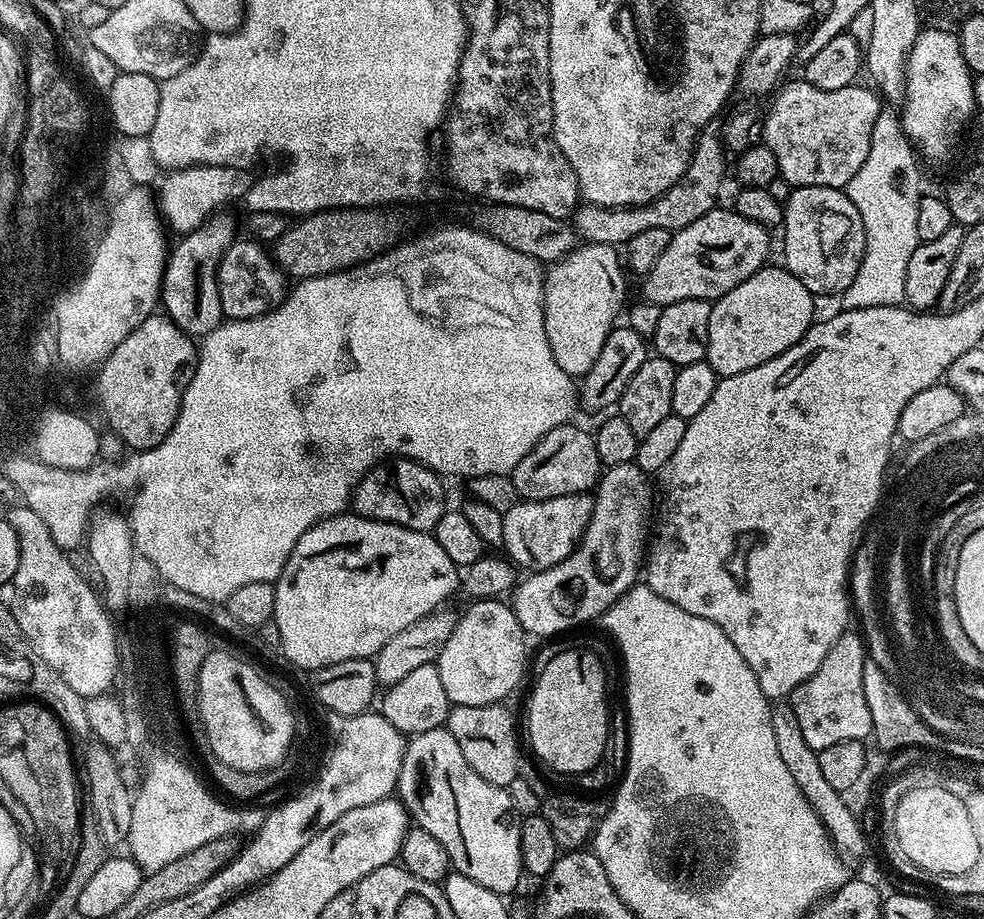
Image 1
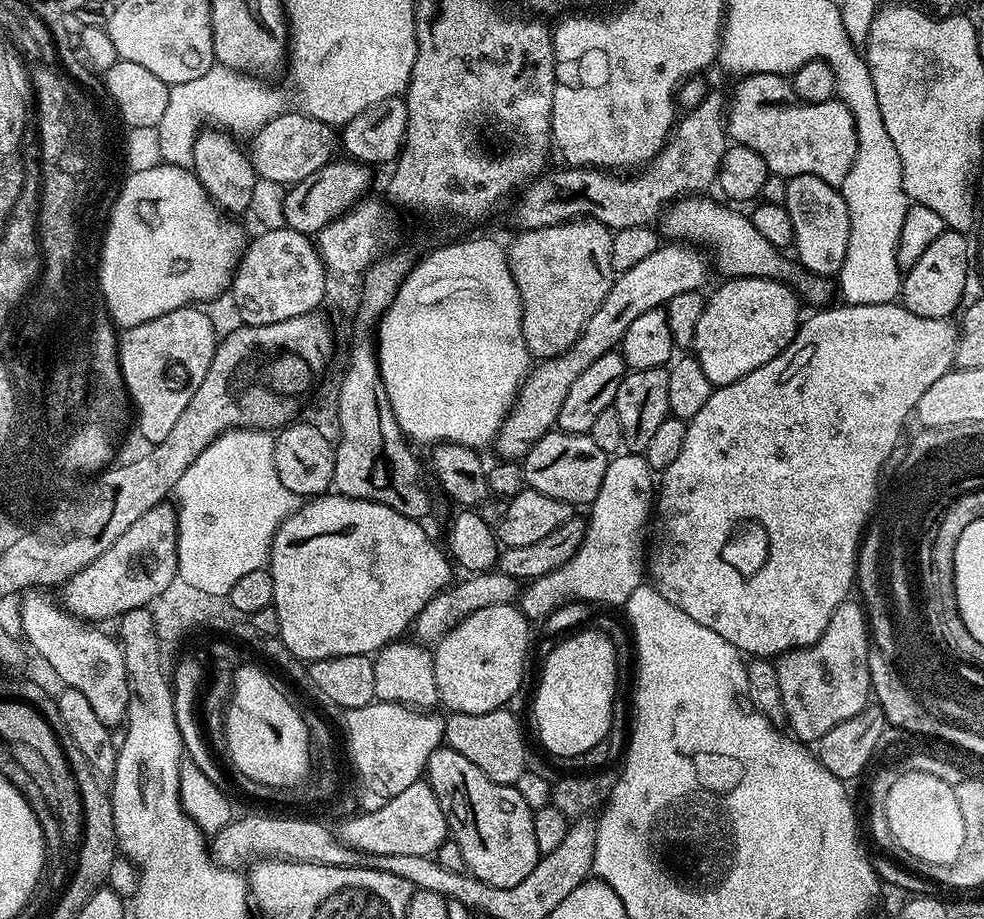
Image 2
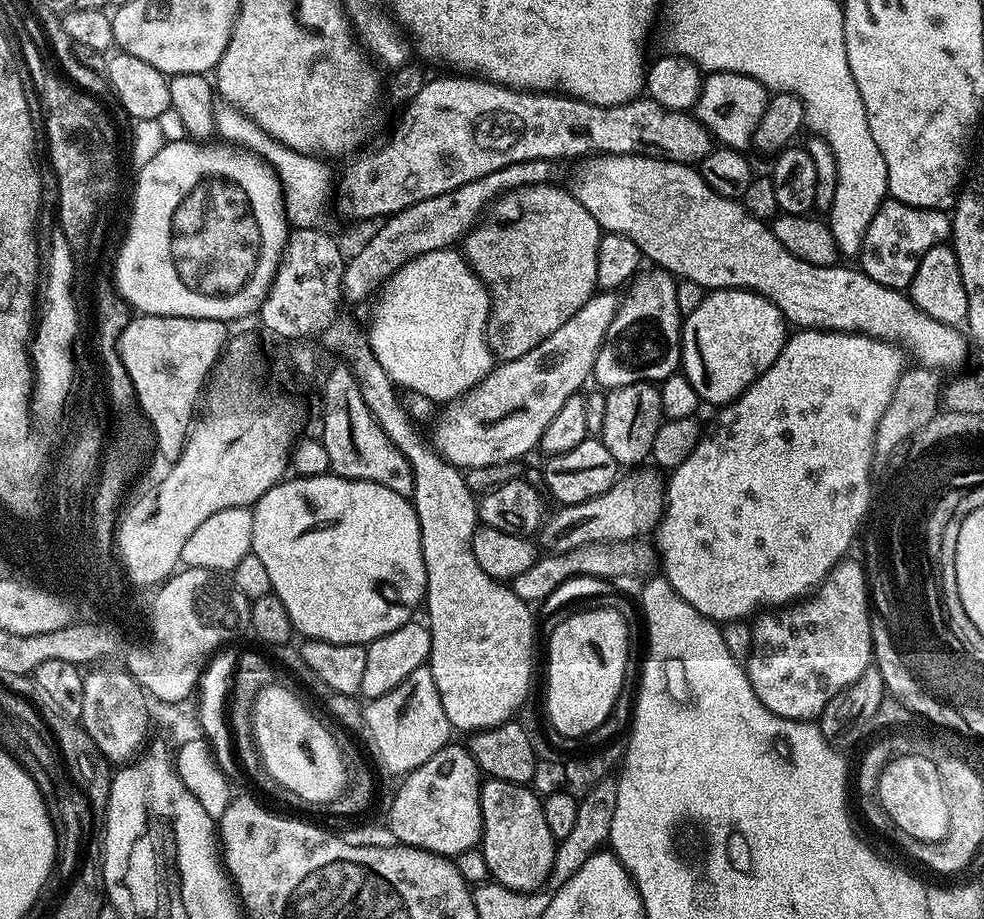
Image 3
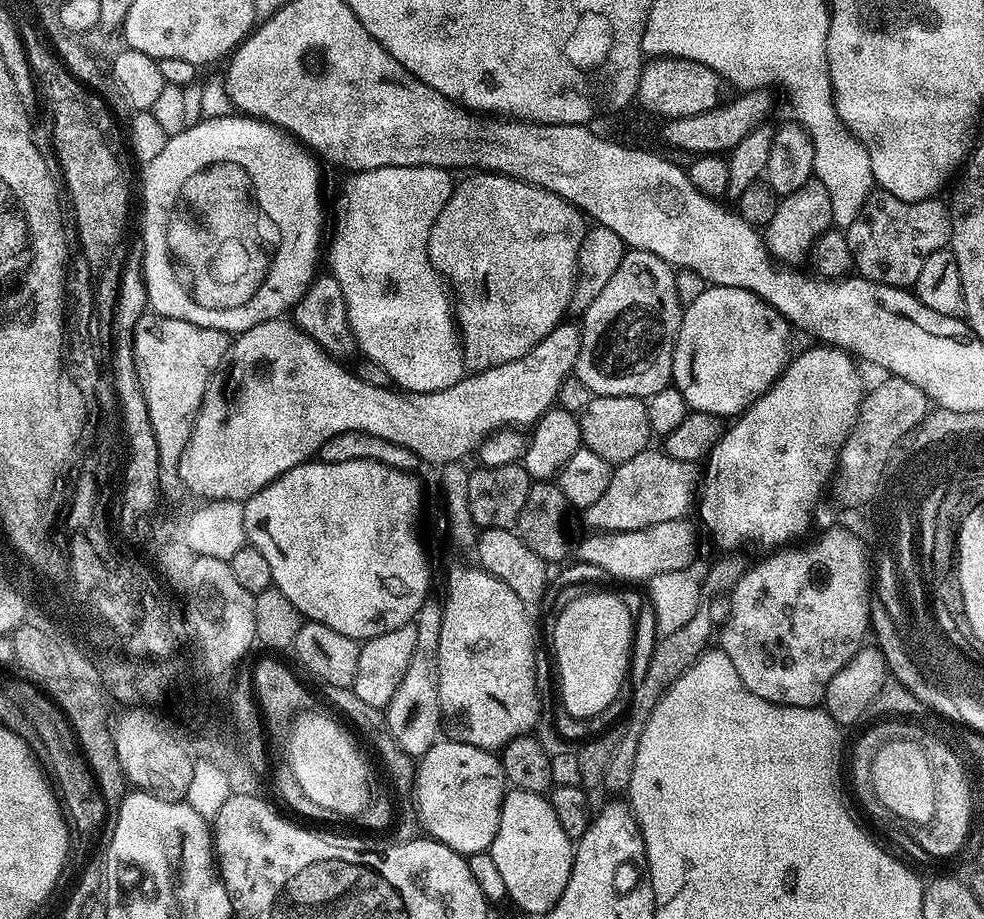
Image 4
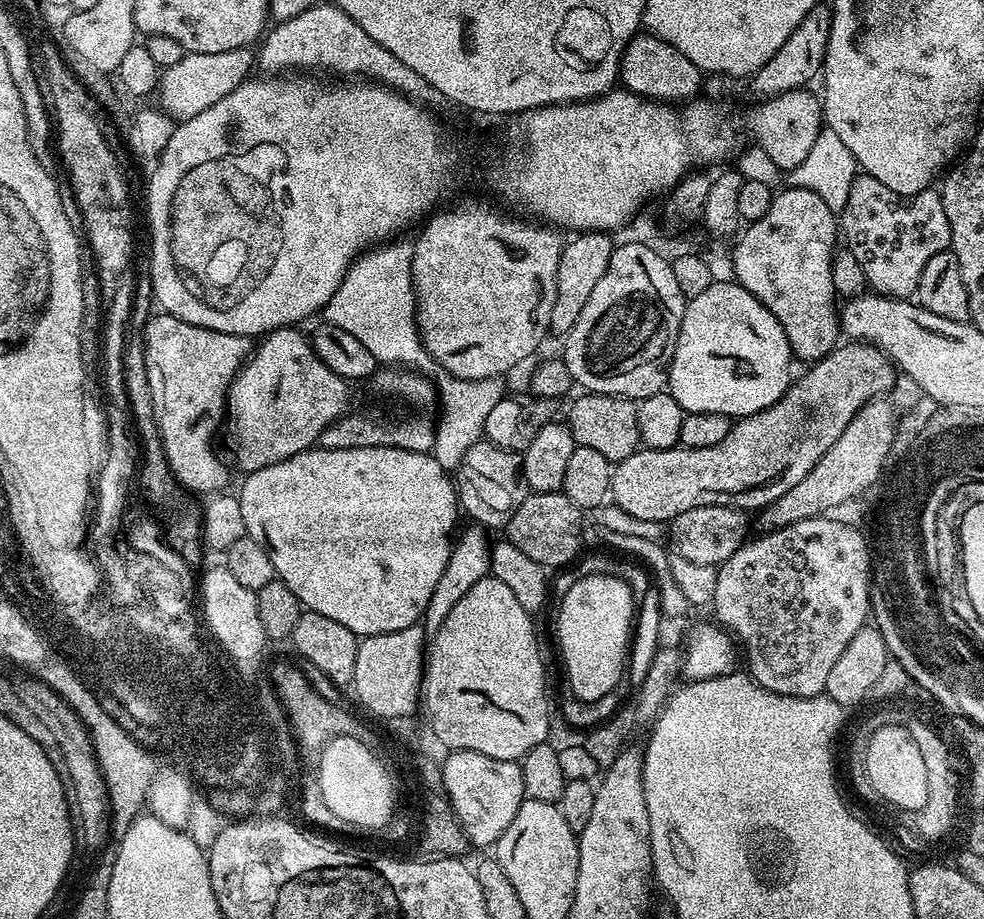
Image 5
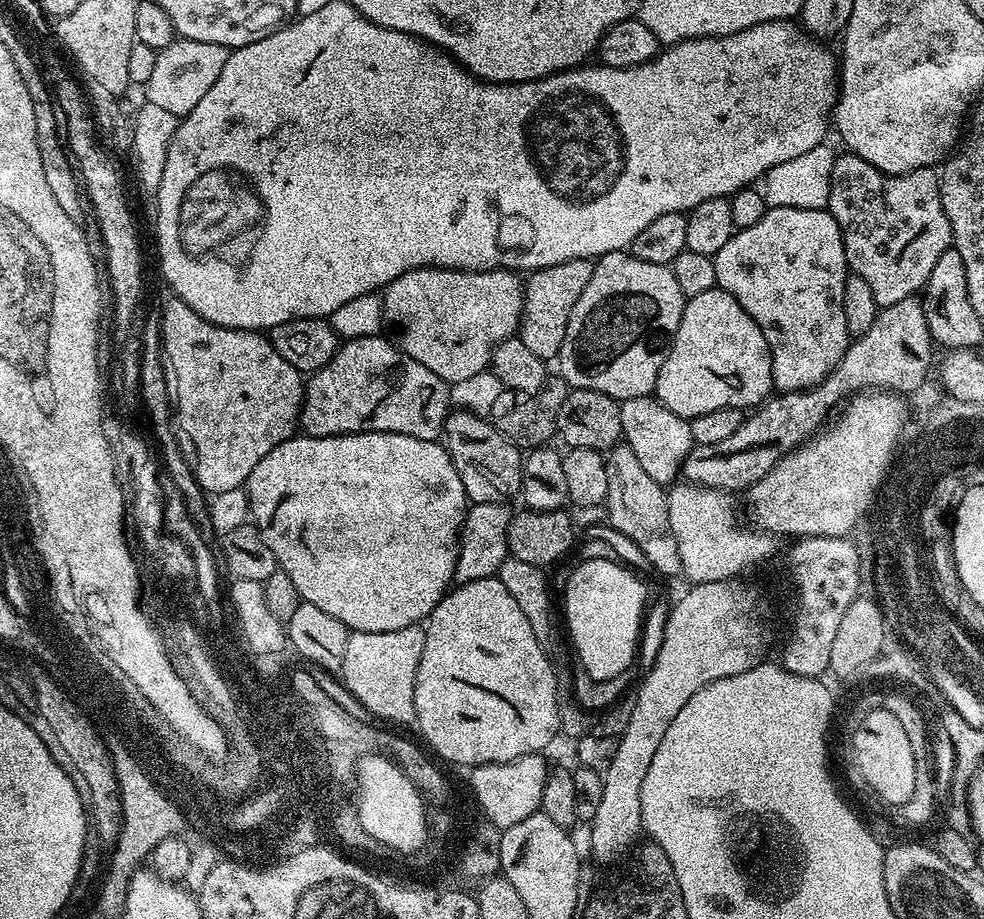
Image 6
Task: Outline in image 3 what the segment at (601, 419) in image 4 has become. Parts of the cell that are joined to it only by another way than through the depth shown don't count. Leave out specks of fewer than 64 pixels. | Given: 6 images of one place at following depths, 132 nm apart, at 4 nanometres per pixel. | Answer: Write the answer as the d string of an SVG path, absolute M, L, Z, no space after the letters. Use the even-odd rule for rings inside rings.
M643 380L642 382L634 382L630 386L614 388L606 395L606 419L602 422L599 439L604 441L606 450L610 450L610 454L614 454L617 465L636 464L632 466L640 466L643 465L640 464L643 460L647 461L651 457L652 447L654 446L654 434L658 434L664 419L660 390L655 383Z

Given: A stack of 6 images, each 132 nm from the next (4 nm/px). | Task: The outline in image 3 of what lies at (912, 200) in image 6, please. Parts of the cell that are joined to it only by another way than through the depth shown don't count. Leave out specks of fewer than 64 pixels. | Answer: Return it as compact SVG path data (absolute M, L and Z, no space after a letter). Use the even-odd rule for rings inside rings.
M886 198L878 208L858 253L858 267L874 282L887 288L908 290L918 270L918 262L926 250L945 243L952 234L952 218L947 211L939 208L919 208L906 202Z

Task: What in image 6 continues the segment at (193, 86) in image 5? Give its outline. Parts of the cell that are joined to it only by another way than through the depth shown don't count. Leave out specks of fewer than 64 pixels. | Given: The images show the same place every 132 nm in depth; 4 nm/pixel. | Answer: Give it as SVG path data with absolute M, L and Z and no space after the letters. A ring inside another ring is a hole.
M177 38L156 54L154 71L142 86L147 103L159 106L161 110L170 110L178 118L198 106L198 101L210 91L210 86L218 82L218 74L222 74L222 66L226 66L226 58L230 49L218 46L214 42L194 42Z

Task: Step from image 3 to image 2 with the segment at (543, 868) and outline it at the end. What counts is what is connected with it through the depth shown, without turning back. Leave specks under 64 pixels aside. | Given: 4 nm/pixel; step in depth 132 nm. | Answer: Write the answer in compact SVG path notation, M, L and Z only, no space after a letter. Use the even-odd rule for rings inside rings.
M447 746L438 747L434 754L430 754L426 783L434 790L438 806L442 806L451 839L456 840L462 849L462 858L466 858L466 866L471 875L495 888L513 888L522 882L522 878L526 878L526 874L530 874L530 870L534 870L542 855L538 850L538 842L534 839L534 810L526 804L515 786L499 784L486 778L486 774L482 774L474 762L462 758L458 750Z

